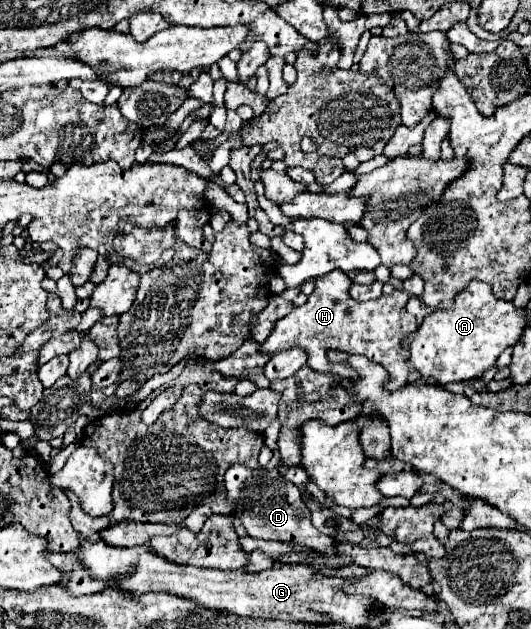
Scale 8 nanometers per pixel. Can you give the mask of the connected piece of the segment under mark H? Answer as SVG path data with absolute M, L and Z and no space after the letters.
M330 271L316 279L316 289L308 297L308 301L296 307L292 313L282 317L274 331L268 335L266 343L260 345L260 355L276 355L284 349L302 347L308 353L307 365L320 373L334 373L344 379L356 379L354 371L348 365L332 365L326 359L328 349L346 351L350 355L366 355L370 361L382 365L390 373L390 381L386 389L396 391L406 385L410 363L408 363L408 349L402 345L402 337L410 331L416 331L418 323L416 317L406 311L408 293L396 289L392 295L382 295L372 301L356 301L350 297L352 279L344 271Z

